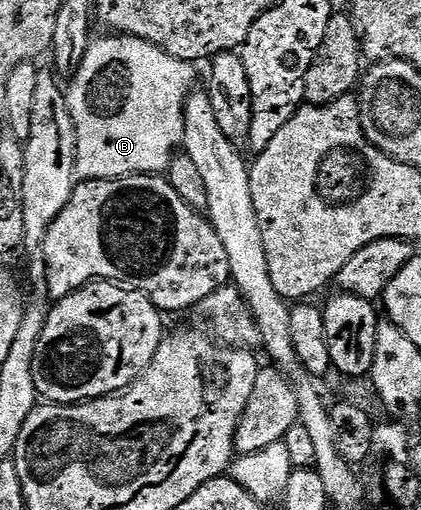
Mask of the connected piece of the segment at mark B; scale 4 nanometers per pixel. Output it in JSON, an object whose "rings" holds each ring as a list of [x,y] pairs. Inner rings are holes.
{"rings":[[[130,34],[106,37],[110,38],[91,41],[84,60],[73,71],[74,83],[65,91],[78,137],[77,177],[161,175],[169,171],[170,161],[183,145],[184,112],[195,67]]]}

